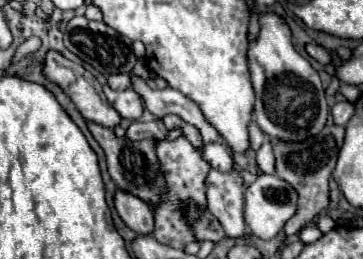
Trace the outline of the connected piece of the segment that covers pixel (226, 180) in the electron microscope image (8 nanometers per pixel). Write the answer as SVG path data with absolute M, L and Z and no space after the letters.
M216 172L206 174L206 204L210 212L220 220L228 238L242 236L246 232L244 224L244 202L242 202L242 176L240 172Z

